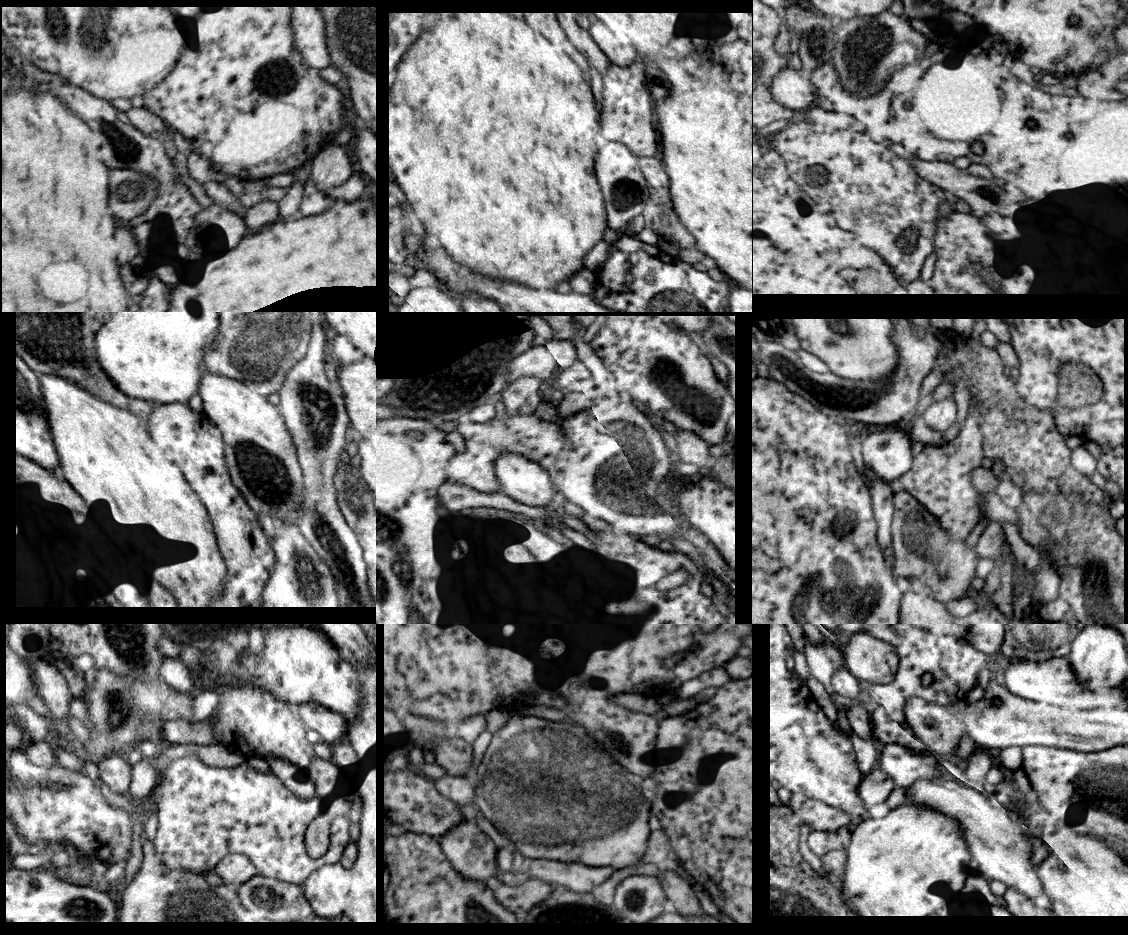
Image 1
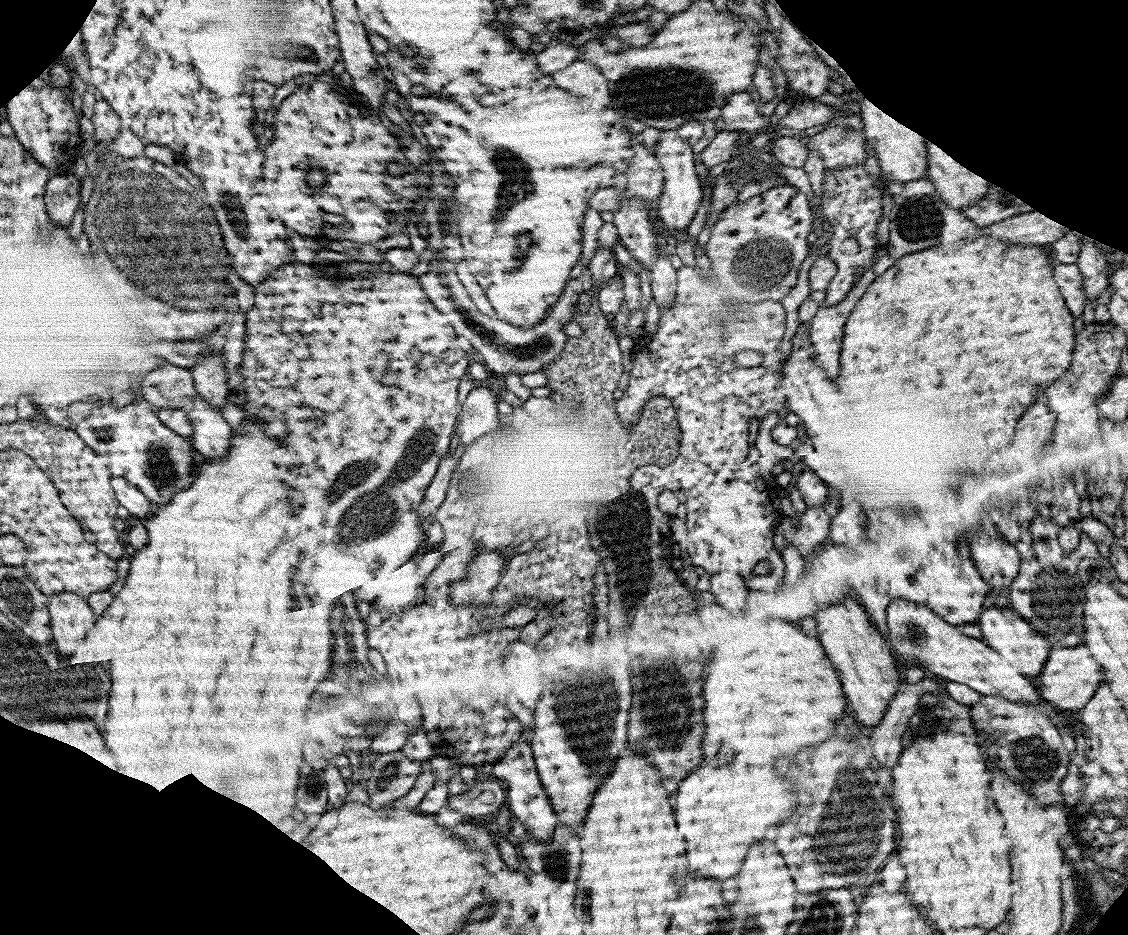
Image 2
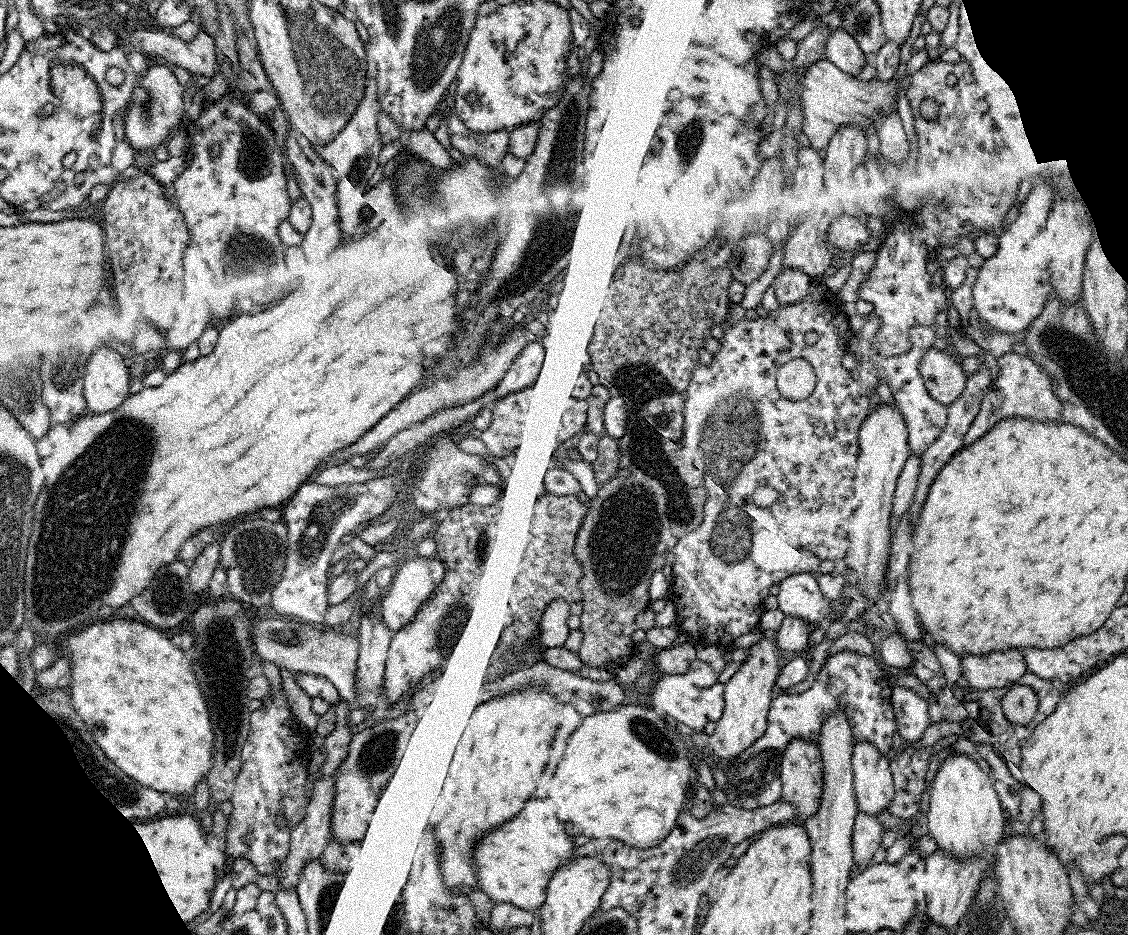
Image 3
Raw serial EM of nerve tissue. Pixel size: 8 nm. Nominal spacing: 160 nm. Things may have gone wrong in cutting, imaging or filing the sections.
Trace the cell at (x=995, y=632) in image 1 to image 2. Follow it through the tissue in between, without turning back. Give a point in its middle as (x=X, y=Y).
(x=997, y=564)

